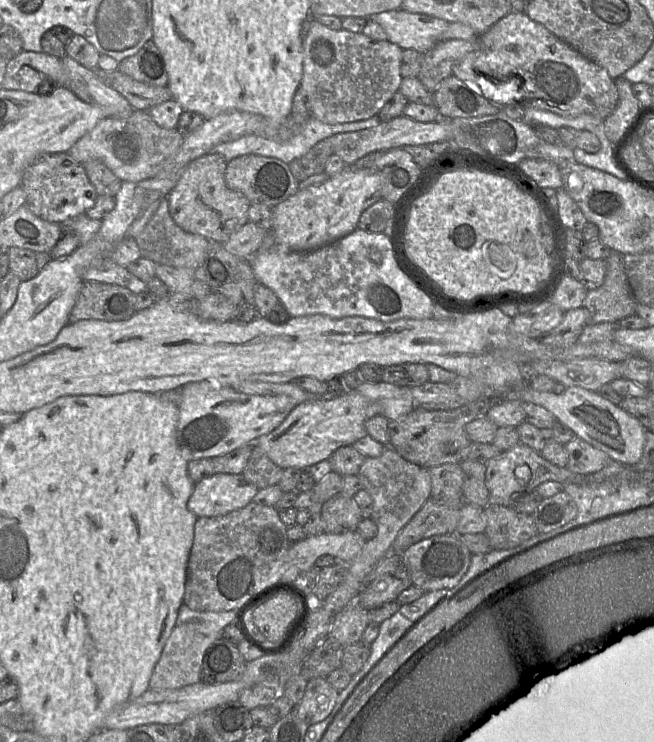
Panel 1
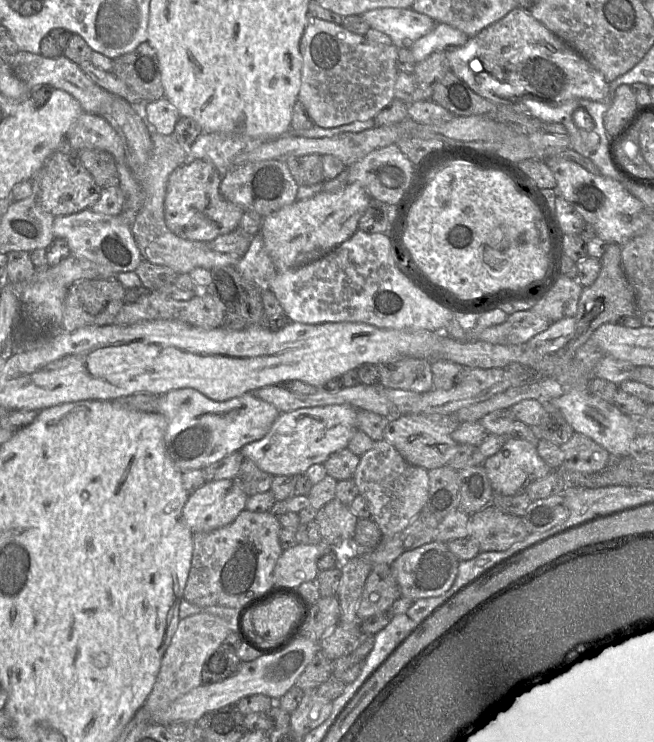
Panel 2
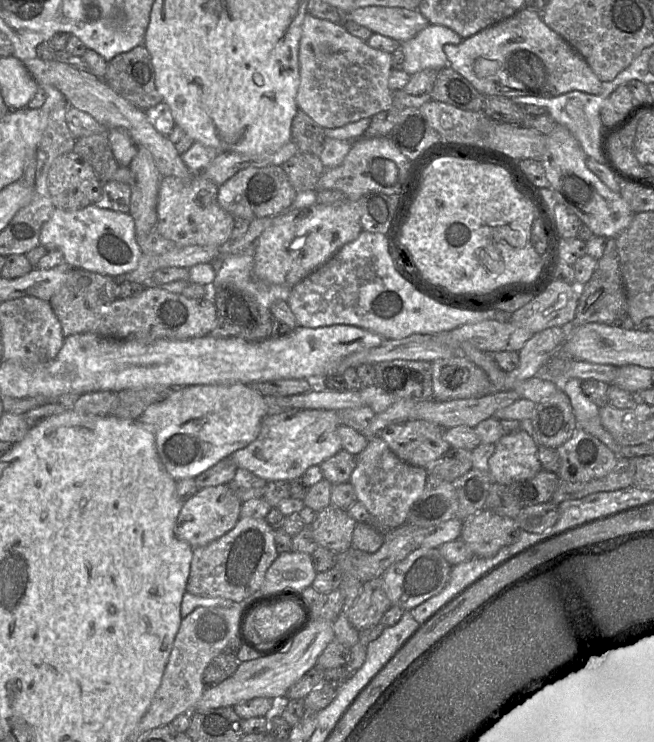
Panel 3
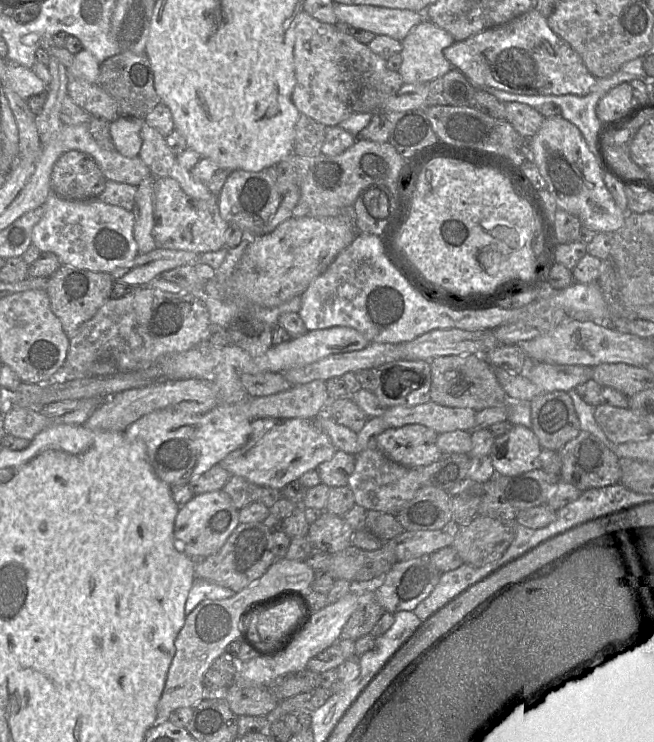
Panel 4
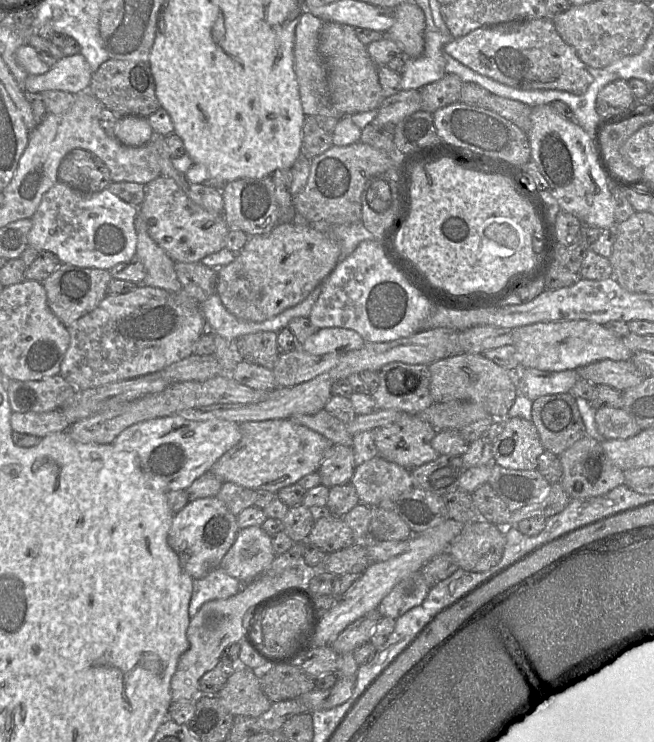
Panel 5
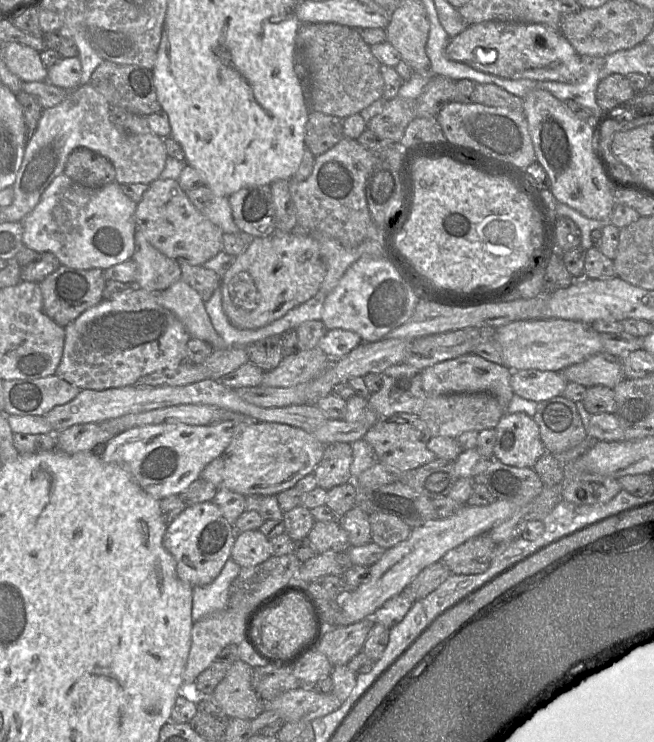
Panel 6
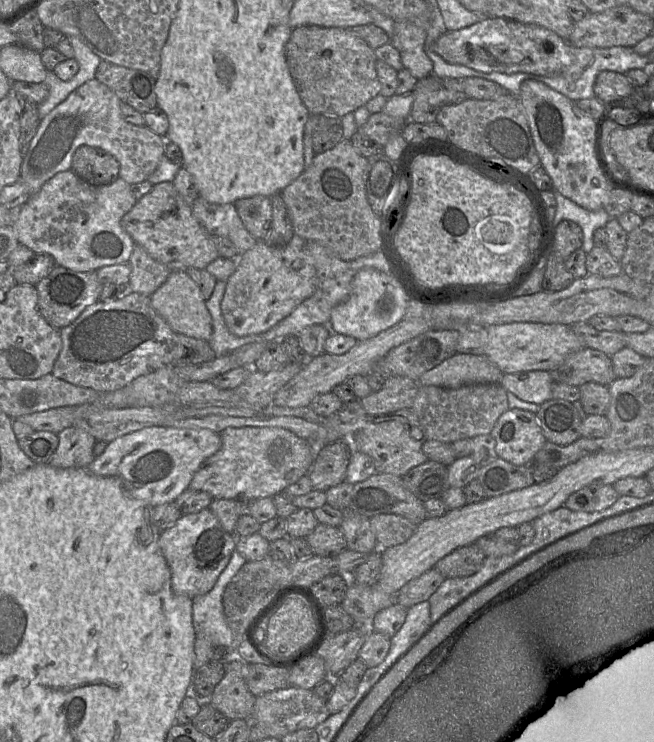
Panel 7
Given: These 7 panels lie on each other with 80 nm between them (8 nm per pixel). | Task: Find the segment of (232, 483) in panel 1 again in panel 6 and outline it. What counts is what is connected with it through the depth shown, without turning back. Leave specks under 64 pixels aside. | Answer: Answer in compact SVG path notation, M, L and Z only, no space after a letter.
M213 501L187 506L170 524L163 537L163 545L176 560L180 580L192 587L212 583L230 558L237 537L234 525L222 515Z

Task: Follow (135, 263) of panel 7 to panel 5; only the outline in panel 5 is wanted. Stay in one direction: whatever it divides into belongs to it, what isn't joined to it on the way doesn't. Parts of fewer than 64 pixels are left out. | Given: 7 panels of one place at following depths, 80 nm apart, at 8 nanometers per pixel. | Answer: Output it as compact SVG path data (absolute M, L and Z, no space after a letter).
M140 213L135 217L137 236L136 256L146 269L143 285L162 288L172 293L182 291L183 286L178 280L175 262L149 236L147 225Z

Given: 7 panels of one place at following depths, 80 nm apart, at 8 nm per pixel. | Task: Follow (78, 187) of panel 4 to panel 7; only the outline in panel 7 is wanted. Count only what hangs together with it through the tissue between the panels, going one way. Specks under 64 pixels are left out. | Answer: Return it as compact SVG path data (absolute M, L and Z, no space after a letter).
M80 146L72 157L72 171L81 180L105 186L119 178L119 163L108 152L95 147Z

